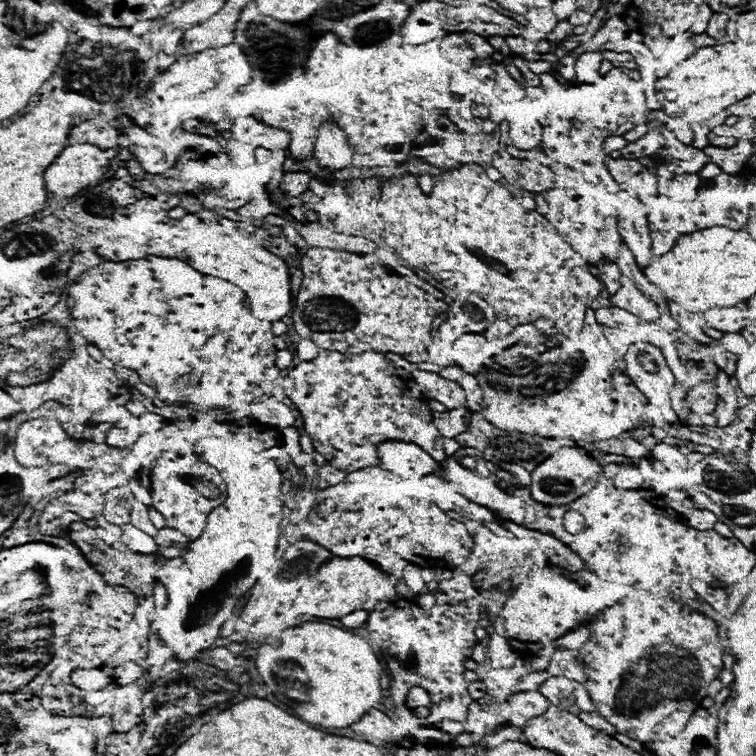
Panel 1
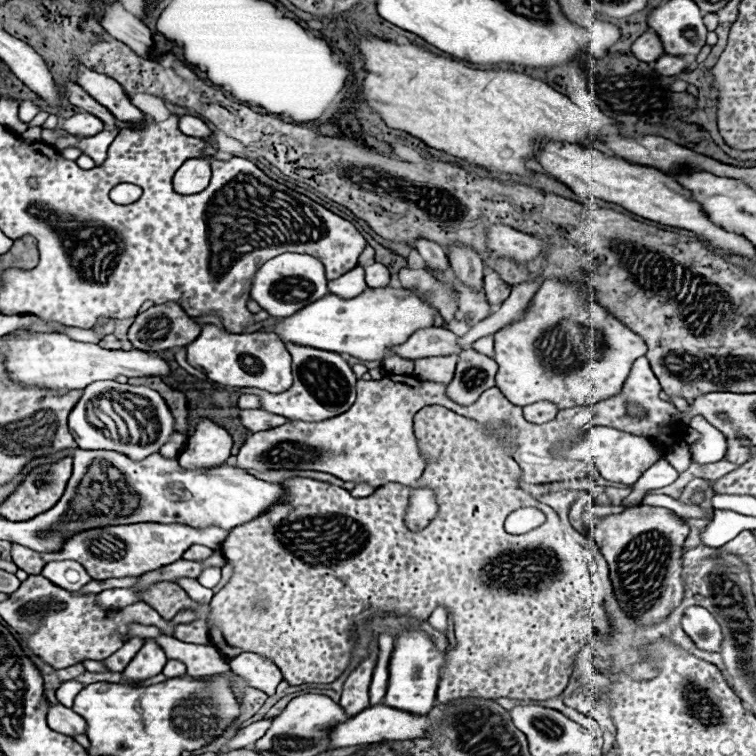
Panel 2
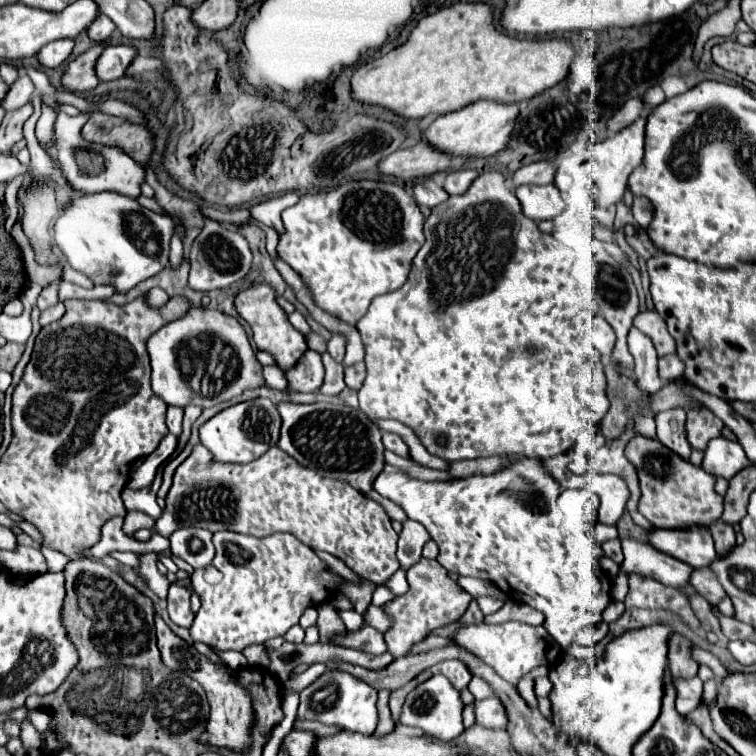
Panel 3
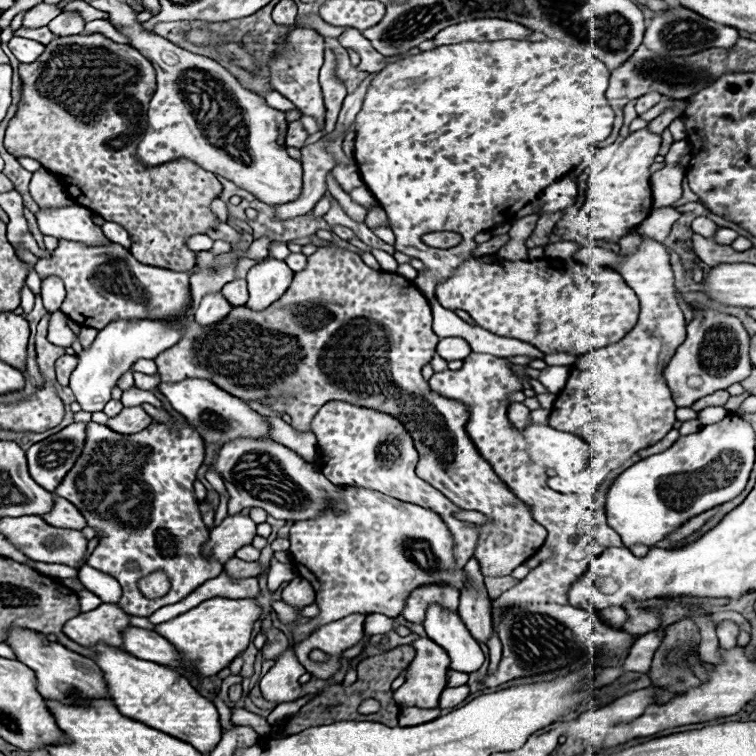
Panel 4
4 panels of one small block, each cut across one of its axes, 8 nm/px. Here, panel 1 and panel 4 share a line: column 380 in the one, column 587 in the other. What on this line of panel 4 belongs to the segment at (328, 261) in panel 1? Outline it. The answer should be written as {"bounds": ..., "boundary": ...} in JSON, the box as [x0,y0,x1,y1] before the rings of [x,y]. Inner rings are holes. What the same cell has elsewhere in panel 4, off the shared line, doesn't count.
{"bounds":[436,258,640,356],"boundary":[[[476,258],[472,260],[466,260],[466,264],[462,264],[456,274],[446,280],[444,284],[438,284],[436,288],[436,298],[440,298],[438,302],[448,308],[448,310],[466,310],[472,320],[476,322],[476,326],[496,334],[496,336],[504,336],[504,338],[516,338],[516,340],[522,340],[522,342],[528,342],[532,346],[536,346],[538,350],[542,350],[544,354],[552,354],[552,352],[566,352],[566,354],[574,354],[574,356],[584,356],[586,352],[592,352],[596,348],[604,348],[606,344],[614,344],[618,340],[622,340],[626,336],[626,332],[630,332],[630,328],[636,324],[638,320],[638,314],[640,314],[640,302],[634,294],[634,290],[622,280],[622,276],[610,268],[604,268],[604,266],[584,266],[580,262],[574,262],[574,260],[552,260],[552,258],[546,258],[546,260],[532,260],[532,262],[510,262],[510,260],[498,260],[494,264],[480,264]]]}

